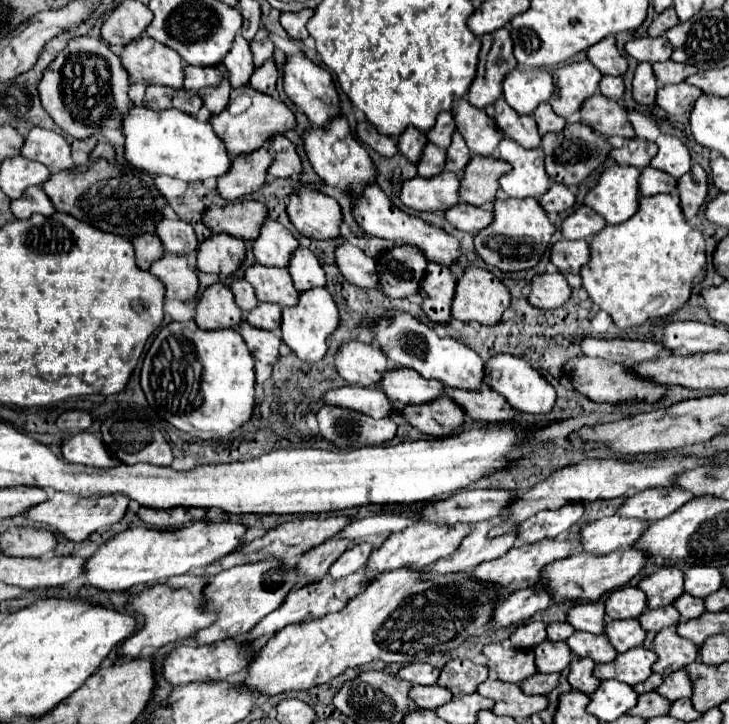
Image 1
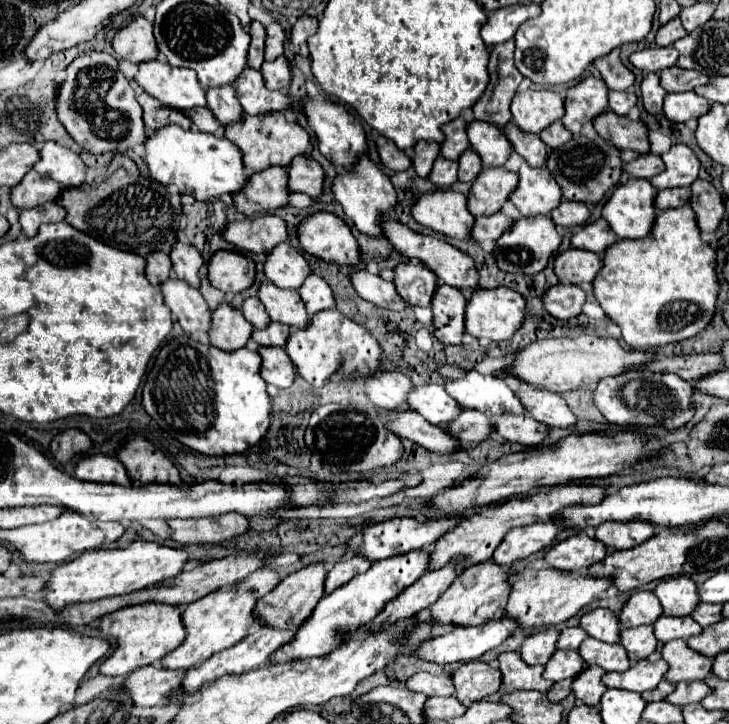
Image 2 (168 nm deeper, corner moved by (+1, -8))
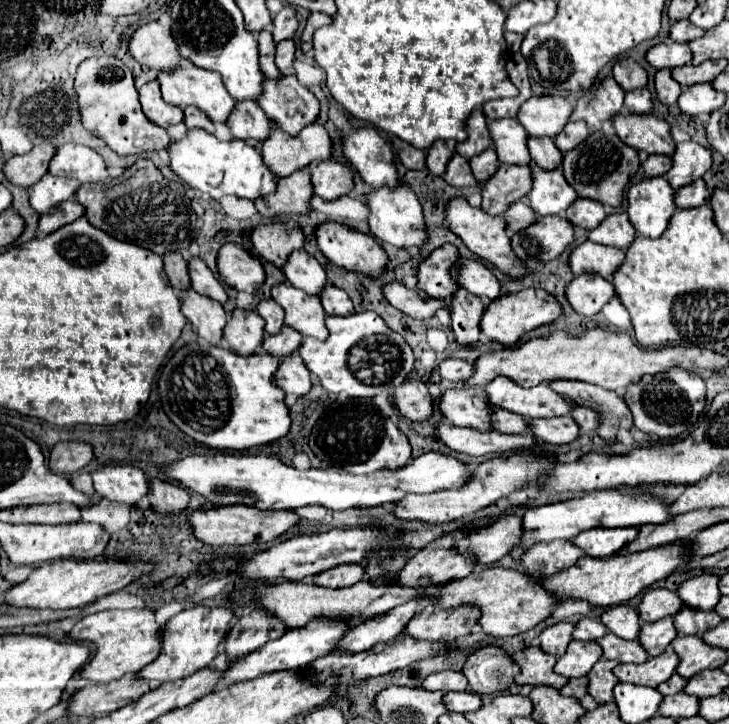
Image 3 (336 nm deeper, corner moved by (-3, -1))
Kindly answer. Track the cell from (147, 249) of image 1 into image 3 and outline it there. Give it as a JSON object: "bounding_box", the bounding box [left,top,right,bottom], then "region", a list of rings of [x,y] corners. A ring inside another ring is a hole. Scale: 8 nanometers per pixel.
{"bounding_box":[164,254,190,292],"region":[[[166,254],[164,258],[164,270],[168,274],[168,280],[176,292],[184,292],[190,288],[190,274],[188,274],[188,262],[180,254]]]}

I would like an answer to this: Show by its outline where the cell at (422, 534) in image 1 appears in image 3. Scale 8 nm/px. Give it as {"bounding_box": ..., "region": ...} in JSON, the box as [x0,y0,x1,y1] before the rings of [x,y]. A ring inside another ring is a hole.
{"bounding_box":[222,620,348,686],"region":[[[314,620],[312,624],[308,624],[306,628],[298,628],[298,630],[288,630],[284,636],[280,636],[278,640],[264,644],[262,648],[238,658],[236,662],[232,662],[228,666],[228,670],[224,672],[222,680],[230,686],[236,682],[246,682],[246,680],[254,680],[260,674],[268,674],[268,672],[280,672],[280,670],[300,670],[306,668],[312,660],[326,656],[332,652],[332,648],[338,644],[338,640],[348,632],[346,624],[342,622],[332,622],[332,620]]]}

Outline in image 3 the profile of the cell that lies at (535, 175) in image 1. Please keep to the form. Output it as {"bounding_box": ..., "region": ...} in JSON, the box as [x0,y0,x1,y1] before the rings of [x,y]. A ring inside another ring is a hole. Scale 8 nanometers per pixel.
{"bounding_box":[528,162,578,216],"region":[[[530,162],[530,168],[534,172],[534,186],[528,194],[528,202],[532,210],[538,216],[548,214],[564,214],[566,208],[578,198],[574,188],[566,182],[560,168],[546,172],[538,168],[534,162]]]}

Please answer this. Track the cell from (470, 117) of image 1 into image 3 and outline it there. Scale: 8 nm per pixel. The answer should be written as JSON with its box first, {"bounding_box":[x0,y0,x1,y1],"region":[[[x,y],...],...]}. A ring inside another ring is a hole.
{"bounding_box":[488,120,530,164],"region":[[[492,120],[488,122],[498,160],[502,164],[530,164],[528,152],[528,132],[518,124],[518,120]]]}

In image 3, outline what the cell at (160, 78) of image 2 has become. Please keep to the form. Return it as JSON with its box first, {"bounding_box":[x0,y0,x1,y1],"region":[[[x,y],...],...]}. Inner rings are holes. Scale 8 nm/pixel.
{"bounding_box":[158,62,236,124],"region":[[[182,62],[174,72],[158,72],[158,82],[162,86],[162,98],[168,102],[168,104],[174,104],[174,106],[180,106],[180,108],[186,108],[188,104],[200,108],[202,112],[206,112],[206,116],[210,116],[210,120],[216,124],[226,124],[230,112],[234,110],[236,106],[236,100],[226,92],[224,84],[222,84],[222,78],[218,76],[218,72],[212,72],[212,70],[202,70],[202,68],[196,68],[194,64],[190,62]]]}

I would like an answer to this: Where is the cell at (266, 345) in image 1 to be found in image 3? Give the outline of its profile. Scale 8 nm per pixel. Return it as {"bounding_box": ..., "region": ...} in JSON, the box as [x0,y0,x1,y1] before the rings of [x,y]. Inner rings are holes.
{"bounding_box":[276,354,312,398],"region":[[[298,354],[282,360],[282,364],[276,372],[276,384],[286,394],[294,394],[294,396],[300,396],[300,398],[310,392],[310,388],[312,388],[310,370],[306,368],[306,364],[302,362],[302,358]]]}

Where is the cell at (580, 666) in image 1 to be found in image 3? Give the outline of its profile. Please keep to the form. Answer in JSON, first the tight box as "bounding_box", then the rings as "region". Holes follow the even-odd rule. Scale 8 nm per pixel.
{"bounding_box":[588,658,618,704],"region":[[[602,658],[602,660],[598,660],[598,664],[594,664],[594,668],[588,674],[588,678],[590,678],[588,692],[590,692],[590,696],[594,696],[594,700],[598,704],[606,704],[614,698],[612,690],[614,690],[614,684],[618,684],[618,678],[612,674],[612,668],[616,664],[618,664],[616,660]]]}

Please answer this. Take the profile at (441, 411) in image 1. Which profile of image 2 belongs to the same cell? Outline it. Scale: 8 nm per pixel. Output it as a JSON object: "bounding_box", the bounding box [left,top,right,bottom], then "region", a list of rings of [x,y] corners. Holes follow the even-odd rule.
{"bounding_box":[444,409,492,447],"region":[[[464,409],[462,415],[458,415],[458,419],[454,419],[454,423],[448,423],[444,429],[446,429],[446,433],[454,435],[454,439],[462,441],[462,445],[474,447],[490,435],[492,421],[480,411]]]}

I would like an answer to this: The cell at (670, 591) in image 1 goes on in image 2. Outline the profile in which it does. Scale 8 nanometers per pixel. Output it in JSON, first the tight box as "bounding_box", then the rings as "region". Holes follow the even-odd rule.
{"bounding_box":[654,577,700,617],"region":[[[670,577],[660,581],[654,589],[654,595],[662,605],[662,615],[684,617],[690,615],[700,603],[698,587],[688,577]]]}

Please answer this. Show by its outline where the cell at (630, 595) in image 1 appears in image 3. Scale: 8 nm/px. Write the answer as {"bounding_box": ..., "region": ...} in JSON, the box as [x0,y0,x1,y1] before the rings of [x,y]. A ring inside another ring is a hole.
{"bounding_box":[638,588,684,622],"region":[[[656,588],[656,590],[648,590],[644,594],[644,600],[638,606],[638,614],[644,622],[656,622],[666,616],[678,614],[682,606],[684,606],[684,602],[680,596],[676,596],[676,592]]]}

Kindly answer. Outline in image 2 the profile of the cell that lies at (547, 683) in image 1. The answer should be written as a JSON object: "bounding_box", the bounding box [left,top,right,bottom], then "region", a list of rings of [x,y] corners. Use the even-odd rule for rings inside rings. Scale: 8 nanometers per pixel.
{"bounding_box":[546,679,572,701],"region":[[[564,679],[564,681],[554,683],[552,689],[546,693],[548,699],[550,701],[562,701],[562,699],[566,699],[568,693],[570,693],[570,683],[572,683],[572,679]]]}

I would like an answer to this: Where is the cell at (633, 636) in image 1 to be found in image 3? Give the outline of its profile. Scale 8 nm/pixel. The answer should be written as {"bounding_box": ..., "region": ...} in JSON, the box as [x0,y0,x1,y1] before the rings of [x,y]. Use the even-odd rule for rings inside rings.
{"bounding_box":[638,618,676,656],"region":[[[662,618],[658,622],[652,624],[644,624],[640,630],[638,640],[642,642],[642,646],[646,648],[646,652],[650,656],[660,656],[668,644],[676,638],[676,628],[674,628],[674,618]]]}

